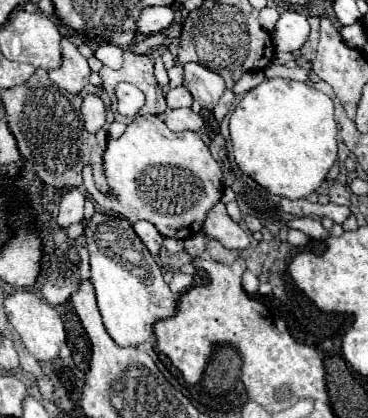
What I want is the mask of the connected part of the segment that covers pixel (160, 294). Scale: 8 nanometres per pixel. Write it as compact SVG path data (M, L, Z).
M95 212L91 220L85 222L85 238L87 238L87 250L89 250L89 264L91 264L91 284L95 286L97 306L103 316L103 324L109 332L109 336L119 346L137 346L141 342L153 342L153 324L161 318L169 318L175 314L177 298L169 290L169 286L163 282L161 268L145 248L145 244L135 234L129 220L119 216L109 216Z

